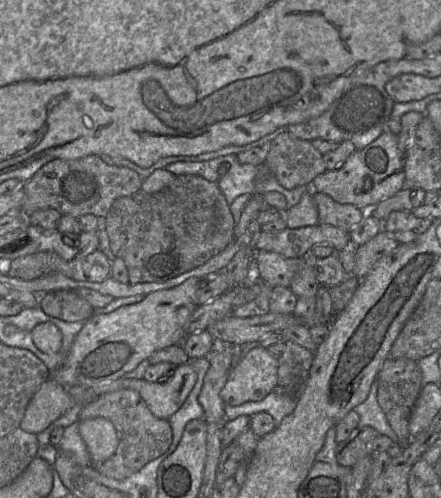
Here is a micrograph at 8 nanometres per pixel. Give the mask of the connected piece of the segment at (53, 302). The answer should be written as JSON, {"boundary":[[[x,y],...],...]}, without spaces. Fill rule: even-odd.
{"boundary":[[[57,291],[40,295],[40,309],[52,318],[65,322],[89,320],[96,313],[87,301],[74,291]]]}

